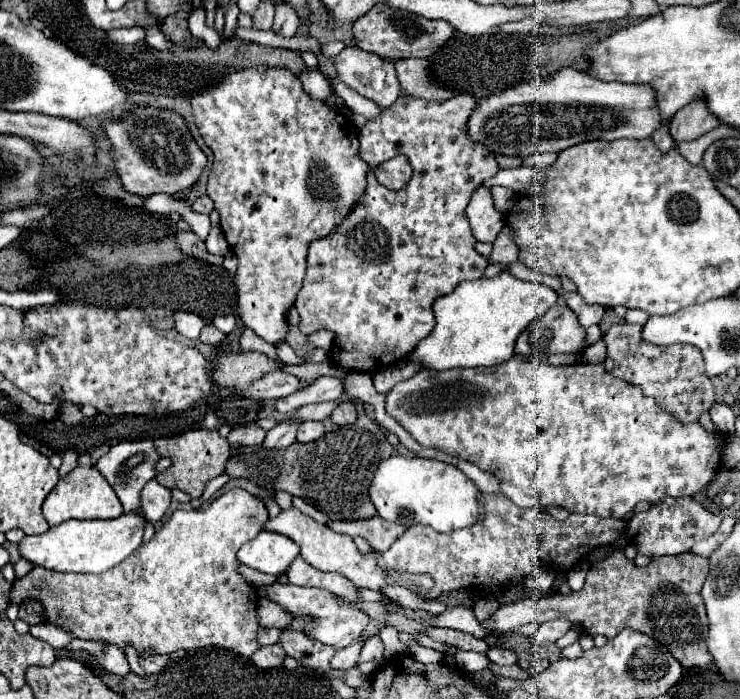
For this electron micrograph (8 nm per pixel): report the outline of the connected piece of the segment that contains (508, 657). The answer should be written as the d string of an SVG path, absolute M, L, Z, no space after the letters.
M491 648L487 652L487 658L497 664L497 666L511 666L517 662L517 656L513 650L507 650L507 648Z

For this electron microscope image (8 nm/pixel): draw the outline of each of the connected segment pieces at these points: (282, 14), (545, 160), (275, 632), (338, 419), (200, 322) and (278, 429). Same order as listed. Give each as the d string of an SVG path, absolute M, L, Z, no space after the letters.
M279 4L275 8L275 24L273 24L273 32L281 34L281 36L295 36L295 30L299 26L299 18L295 14L295 10L289 4Z
M537 154L537 156L529 156L525 158L525 166L533 166L533 168L545 168L545 166L551 166L555 162L557 154Z
M261 628L259 630L259 644L275 644L279 642L283 628Z
M341 402L331 414L331 422L337 426L349 426L355 420L357 420L357 408L353 402Z
M175 312L175 328L189 340L199 340L201 330L205 328L205 320L191 312Z
M291 420L279 422L273 430L267 432L267 436L263 440L263 448L267 448L267 450L283 450L283 448L287 448L289 442L295 442L297 428L299 428L299 424L293 424Z

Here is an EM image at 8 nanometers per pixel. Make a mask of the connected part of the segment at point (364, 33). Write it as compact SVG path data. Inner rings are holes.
M385 2L373 6L365 16L357 18L353 24L353 46L377 54L381 60L405 60L405 58L429 58L437 52L451 36L453 26L443 20L427 20L411 12L395 12L395 8L387 8Z

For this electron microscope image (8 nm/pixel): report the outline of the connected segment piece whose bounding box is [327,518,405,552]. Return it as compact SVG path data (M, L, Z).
M383 518L329 520L327 526L333 528L335 532L341 532L341 534L351 536L351 538L355 538L355 536L365 538L375 552L383 552L385 548L389 548L405 532L405 526L403 524L387 522Z

